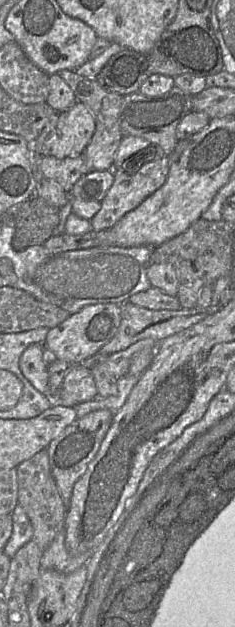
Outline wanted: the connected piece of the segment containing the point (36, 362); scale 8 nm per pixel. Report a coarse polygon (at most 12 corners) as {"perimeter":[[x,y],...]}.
{"perimeter":[[44,344],[29,345],[19,367],[40,393],[52,399]]}

